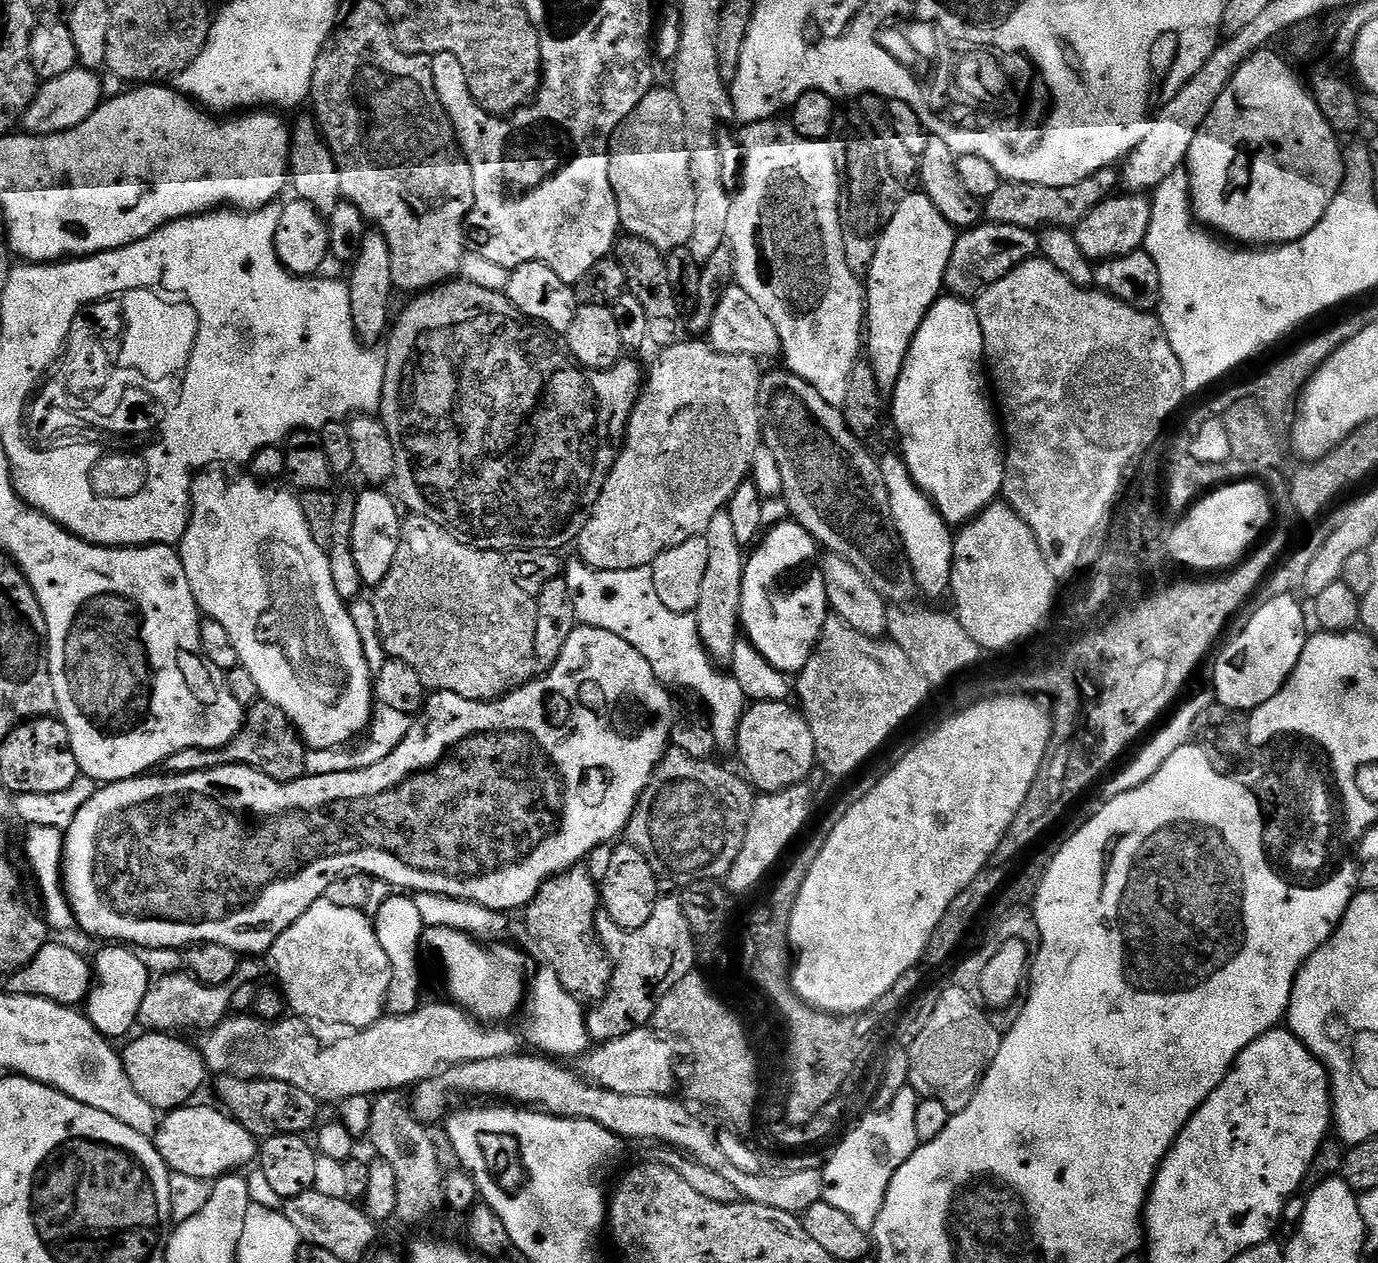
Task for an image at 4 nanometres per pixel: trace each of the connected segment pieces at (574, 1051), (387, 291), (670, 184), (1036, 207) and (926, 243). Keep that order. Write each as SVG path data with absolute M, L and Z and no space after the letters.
M542 968L532 980L528 988L526 1001L524 1004L524 1015L526 1018L522 1022L522 1030L520 1029L521 1039L534 1047L531 1048L535 1053L542 1056L551 1056L560 1060L564 1058L574 1058L574 1060L583 1057L591 1047L592 1041L588 1036L588 1025L586 1019L586 1010L581 1001L576 1000L565 990L558 976L551 968Z
M375 230L365 231L362 250L358 250L358 258L352 261L350 271L352 273L346 276L346 283L350 290L350 312L354 318L356 336L369 346L379 345L379 340L381 343L385 339L394 316L394 274L390 271L390 246L383 234Z
M660 86L652 87L646 94L646 98L642 98L642 102L638 102L638 106L634 106L631 114L617 126L612 135L612 139L608 141L608 173L610 174L610 186L614 190L614 198L618 202L620 222L623 231L627 235L637 236L646 242L650 242L664 254L688 245L690 242L690 234L694 234L694 182L690 178L690 154L686 150L682 102L678 102L678 94L675 88L671 86L665 86L665 88L660 88Z
M1115 167L1103 168L1086 178L1082 182L1074 182L1074 186L1042 186L1030 182L1001 182L998 191L990 194L990 198L983 201L984 214L987 223L1005 224L1006 226L1022 226L1033 230L1047 230L1050 228L1067 228L1075 230L1103 200L1113 195L1118 188L1118 172Z
M915 191L897 203L894 218L890 218L884 227L880 241L876 244L874 262L866 273L866 363L874 370L874 378L878 378L880 391L885 394L890 394L896 388L910 346L926 314L942 295L946 266L950 262L958 235L957 229L951 228L946 218L938 214L934 202L930 202L923 191Z

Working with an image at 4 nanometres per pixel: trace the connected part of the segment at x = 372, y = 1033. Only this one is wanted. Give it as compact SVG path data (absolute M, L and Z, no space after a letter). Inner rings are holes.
M421 1003L410 1014L405 1016L385 1015L368 1028L349 1031L341 1040L328 1044L323 1048L312 1037L309 1021L303 1018L281 1018L279 1020L260 1019L255 1014L232 1014L216 1028L207 1029L203 1033L204 1045L199 1045L199 1052L205 1060L209 1073L216 1076L227 1076L237 1080L277 1080L290 1082L290 1086L298 1086L298 1090L306 1090L315 1100L325 1105L339 1105L352 1095L364 1095L375 1098L381 1092L408 1090L421 1084L422 1081L436 1076L445 1068L466 1062L482 1062L486 1059L506 1058L517 1055L517 1033L511 1032L508 1026L489 1026L474 1016L469 1016L459 1004Z

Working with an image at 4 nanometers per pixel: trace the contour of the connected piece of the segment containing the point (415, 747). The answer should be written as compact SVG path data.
M580 626L577 627L575 635L567 639L566 644L566 646L563 646L558 660L543 673L545 674L544 677L541 675L539 678L534 678L529 684L523 684L523 686L514 689L513 692L509 692L507 696L499 700L467 700L458 694L432 692L427 697L422 711L413 719L405 740L397 746L397 749L388 758L378 762L377 765L370 766L368 769L358 769L355 772L323 774L322 777L305 775L302 779L295 780L289 784L279 784L274 778L270 778L253 768L248 768L244 764L231 764L230 766L215 768L214 770L191 772L181 776L173 776L171 774L152 776L156 774L145 774L135 776L132 780L119 780L113 784L100 786L94 796L78 810L73 824L66 829L64 837L63 885L79 930L81 928L82 931L89 932L92 936L101 936L104 942L119 942L124 946L135 946L137 949L174 948L184 950L193 944L217 944L218 946L226 946L237 954L247 954L252 958L260 958L265 954L271 953L274 942L278 942L281 934L286 930L290 930L290 926L294 926L294 922L298 922L298 918L302 918L302 914L306 914L306 910L310 910L310 906L314 901L323 897L332 880L347 872L371 876L373 881L376 882L385 880L386 883L393 884L396 887L393 889L407 890L412 894L425 892L426 894L446 895L452 899L472 900L474 903L480 903L492 911L505 914L511 913L511 908L517 908L517 910L527 908L529 902L534 898L534 894L538 894L540 887L551 876L557 876L560 872L566 872L570 868L577 867L596 846L615 841L617 839L615 836L619 832L621 835L627 829L630 818L636 809L636 803L640 801L640 795L652 781L652 775L660 764L660 759L664 757L665 752L669 751L672 739L672 726L678 719L678 713L672 709L672 696L668 693L671 691L658 679L654 674L654 670L650 670L650 662L646 662L646 658L642 658L642 654L638 654L638 650L634 650L634 646L630 646L630 642L622 642L622 638L611 636L610 630L598 630L597 628Z

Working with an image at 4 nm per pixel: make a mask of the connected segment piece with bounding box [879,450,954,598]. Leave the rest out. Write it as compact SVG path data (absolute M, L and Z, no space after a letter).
M893 450L879 457L882 478L890 498L890 514L896 523L900 540L904 544L911 568L915 572L917 589L930 598L938 598L951 589L954 539L953 529L940 516L923 490L910 478L910 470L904 465L901 453Z

